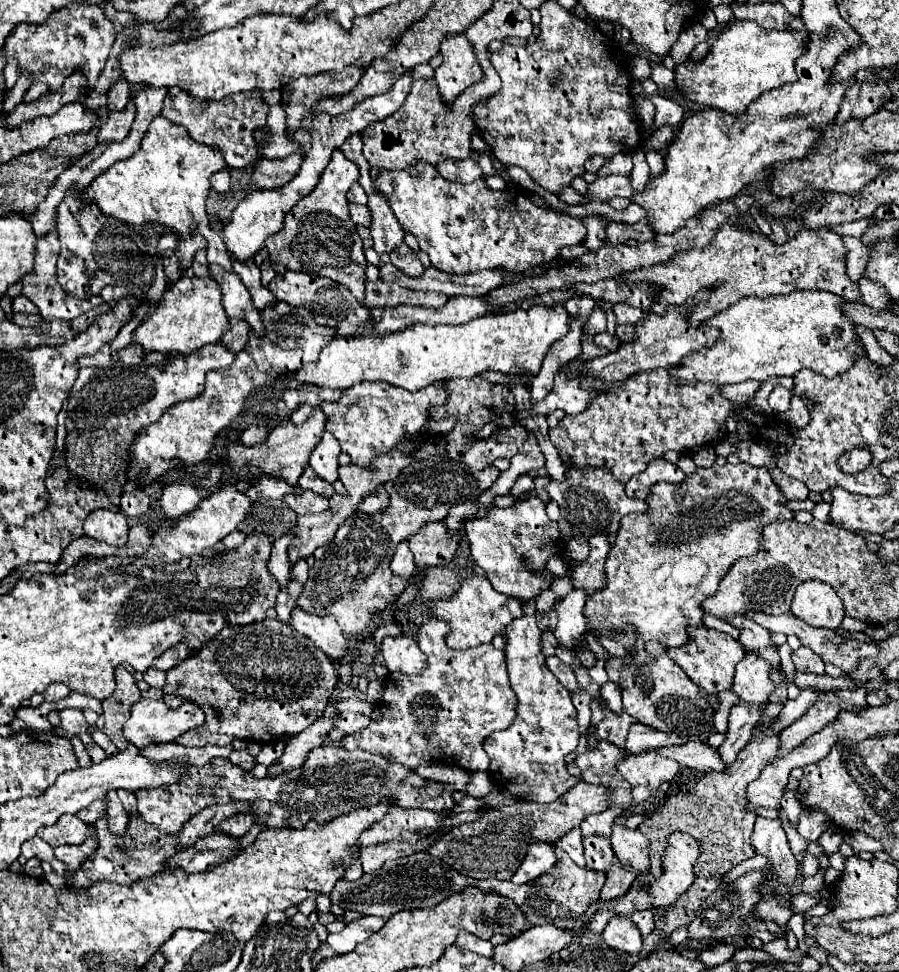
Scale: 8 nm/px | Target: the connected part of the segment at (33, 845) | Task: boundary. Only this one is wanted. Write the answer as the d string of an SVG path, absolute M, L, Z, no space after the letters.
M33 837L33 839L29 839L29 841L23 843L21 855L27 857L27 859L39 857L41 861L51 861L51 859L53 859L53 849L51 849L51 845L47 845L43 839Z

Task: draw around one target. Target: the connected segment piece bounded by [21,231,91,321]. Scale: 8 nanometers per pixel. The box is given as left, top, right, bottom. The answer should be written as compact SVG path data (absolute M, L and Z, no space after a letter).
M49 231L45 233L39 243L37 243L37 257L35 257L35 269L31 273L27 273L21 283L23 283L23 295L29 297L37 309L39 309L39 315L43 319L63 319L63 321L69 321L85 311L91 309L91 303L89 301L81 301L73 295L67 295L59 283L57 283L57 275L55 275L55 263L57 263L57 257L59 257L59 237L55 231Z

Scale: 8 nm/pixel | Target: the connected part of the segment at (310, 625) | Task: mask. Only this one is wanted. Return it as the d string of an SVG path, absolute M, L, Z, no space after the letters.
M293 609L291 613L291 625L301 631L305 637L313 639L315 647L319 647L321 651L325 651L325 655L329 655L329 659L339 661L347 655L349 647L347 647L347 639L341 633L337 621L333 615L327 617L317 617L313 613L301 611L301 609Z

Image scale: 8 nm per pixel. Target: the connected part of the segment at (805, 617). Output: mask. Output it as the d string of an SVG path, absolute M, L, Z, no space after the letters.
M805 581L797 587L791 613L811 627L837 629L845 617L837 593L821 581Z

